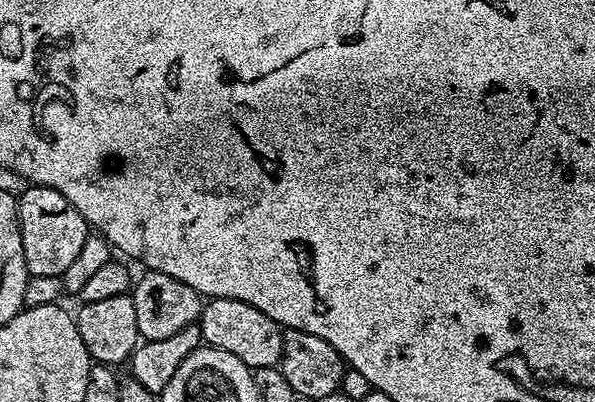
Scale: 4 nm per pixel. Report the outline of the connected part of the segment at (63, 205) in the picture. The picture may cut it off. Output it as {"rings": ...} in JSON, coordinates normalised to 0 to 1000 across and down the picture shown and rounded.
{"rings":[[[47,458],[44,468],[39,483],[30,483],[29,498],[35,614],[42,624],[47,682],[52,689],[89,684],[104,692],[106,677],[119,662],[123,644],[129,644],[136,612],[150,587],[148,555],[136,525],[129,525],[129,515],[123,515],[123,505],[103,485],[103,475],[74,460]]]}

